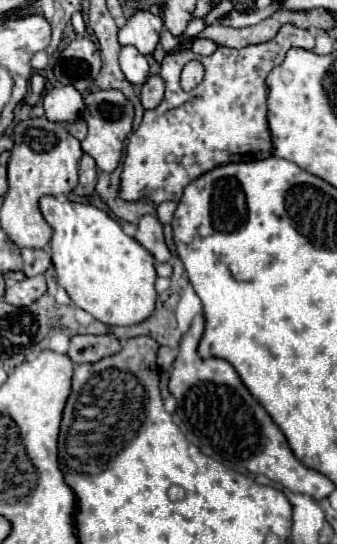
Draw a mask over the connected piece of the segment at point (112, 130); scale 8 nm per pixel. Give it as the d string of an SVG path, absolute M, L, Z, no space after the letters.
M97 89L97 91L91 91L91 93L85 95L85 113L83 113L83 119L89 125L87 137L81 141L83 153L91 155L101 171L111 173L117 167L119 159L121 159L123 141L129 135L131 125L133 125L133 107L131 107L131 103L117 89L105 89L105 91Z

